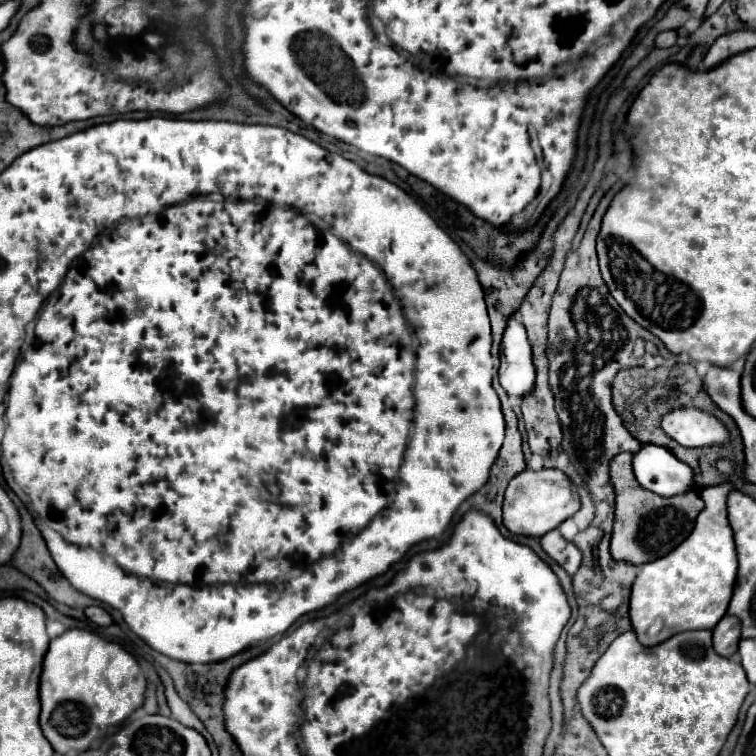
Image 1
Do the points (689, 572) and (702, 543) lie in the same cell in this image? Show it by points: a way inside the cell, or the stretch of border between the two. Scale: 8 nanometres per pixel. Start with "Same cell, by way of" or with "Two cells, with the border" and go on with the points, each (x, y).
Same cell, by way of (690, 553)

